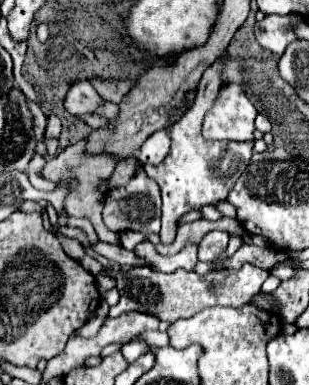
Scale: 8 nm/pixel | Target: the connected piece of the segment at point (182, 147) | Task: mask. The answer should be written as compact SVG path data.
M228 53L218 57L218 61L208 67L204 73L204 79L200 83L198 95L190 111L170 129L172 147L166 159L160 165L144 165L148 177L152 177L162 191L162 229L160 229L160 241L162 245L174 243L178 221L182 215L202 209L204 205L218 205L228 199L228 193L232 191L234 183L246 169L252 157L252 143L234 143L234 141L222 141L222 143L210 143L200 133L200 119L204 119L206 111L212 107L220 87L222 87L222 67L228 63Z

